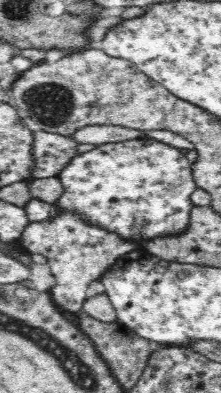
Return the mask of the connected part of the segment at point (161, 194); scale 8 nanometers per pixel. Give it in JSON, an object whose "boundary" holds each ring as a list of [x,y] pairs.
{"boundary":[[[148,136],[97,145],[88,152],[72,157],[60,174],[57,174],[63,193],[56,204],[59,212],[78,213],[82,219],[88,219],[92,226],[115,232],[129,242],[142,244],[154,238],[177,235],[188,226],[189,212],[193,207],[189,196],[197,189],[191,175],[191,165],[178,149]]]}

